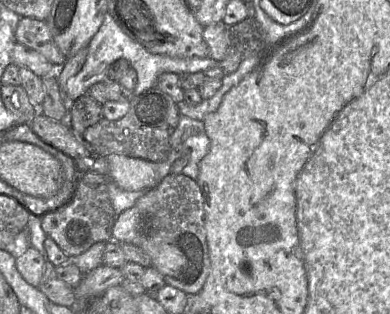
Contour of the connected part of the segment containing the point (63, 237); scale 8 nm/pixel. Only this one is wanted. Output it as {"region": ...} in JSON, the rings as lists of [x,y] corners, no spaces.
{"region":[[[95,170],[77,174],[75,186],[78,188],[74,201],[58,211],[41,216],[41,226],[47,237],[53,239],[70,258],[84,253],[97,242],[112,240],[112,230],[117,215],[108,192],[109,178]]]}

